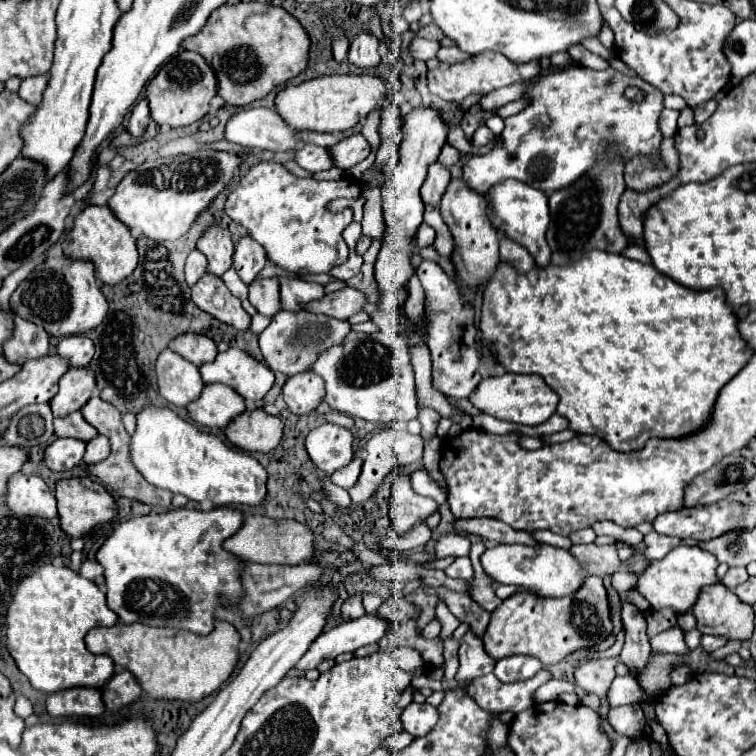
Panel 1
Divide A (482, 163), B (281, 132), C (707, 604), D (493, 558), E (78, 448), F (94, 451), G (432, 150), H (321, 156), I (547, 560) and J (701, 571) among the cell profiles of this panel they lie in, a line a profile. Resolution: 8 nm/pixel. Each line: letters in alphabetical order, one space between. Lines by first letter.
A
B
C
D I
E
F
G
H
J

